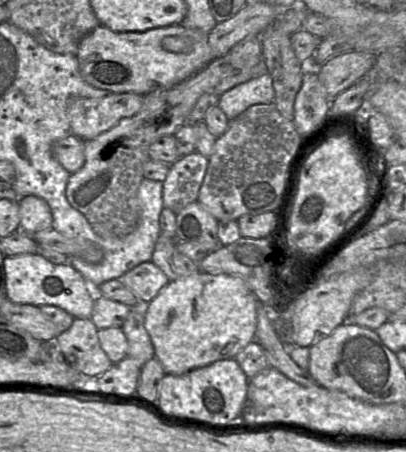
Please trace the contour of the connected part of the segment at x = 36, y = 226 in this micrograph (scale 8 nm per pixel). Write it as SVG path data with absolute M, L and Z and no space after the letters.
M27 195L19 199L20 228L28 234L53 228L49 204L40 197Z

